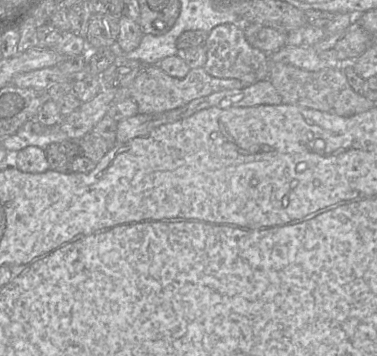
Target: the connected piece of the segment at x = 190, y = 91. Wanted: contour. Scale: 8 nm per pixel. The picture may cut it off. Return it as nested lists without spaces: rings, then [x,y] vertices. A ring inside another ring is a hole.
[[[158,64],[147,66],[132,82],[131,84],[131,98],[133,98],[137,105],[139,113],[151,114],[151,113],[162,113],[183,107],[191,101],[208,96],[212,93],[219,92],[222,90],[231,89],[242,89],[251,84],[245,84],[237,79],[229,78],[218,78],[209,74],[204,67],[190,69],[187,76],[184,78],[176,78],[167,74]]]

